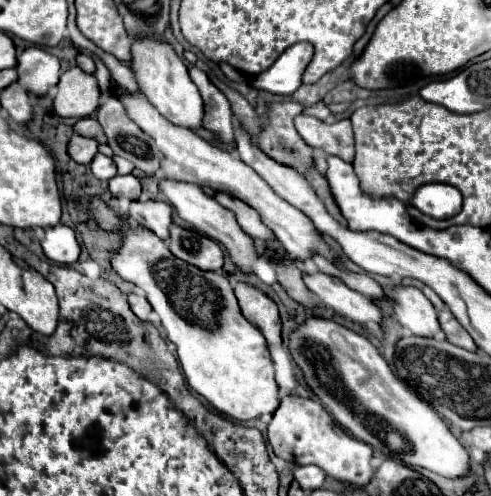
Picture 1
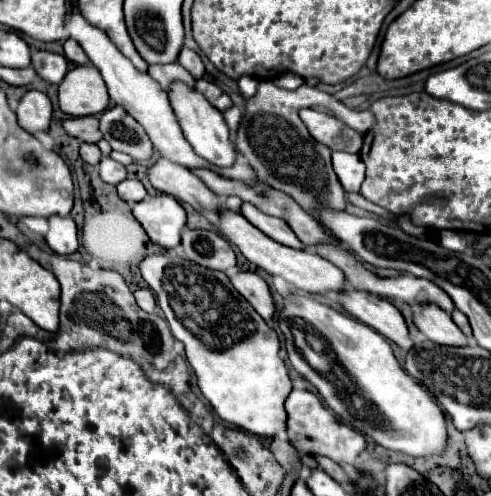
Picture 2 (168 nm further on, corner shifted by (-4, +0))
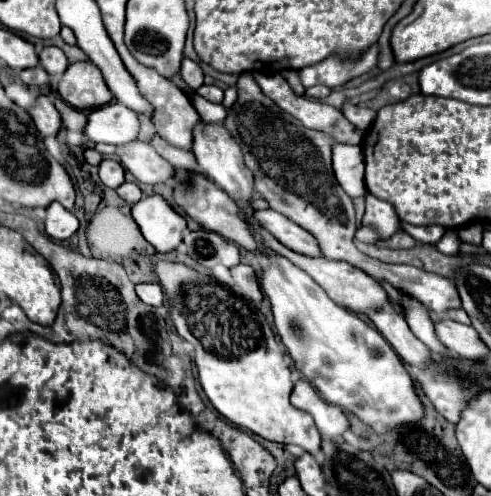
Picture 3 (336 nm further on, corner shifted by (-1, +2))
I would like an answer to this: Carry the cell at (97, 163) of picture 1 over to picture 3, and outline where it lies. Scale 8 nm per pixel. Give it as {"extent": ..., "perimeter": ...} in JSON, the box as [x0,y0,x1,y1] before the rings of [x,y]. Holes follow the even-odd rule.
{"extent":[99,158,125,188],"perimeter":[[[105,158],[101,164],[99,164],[99,178],[101,182],[107,186],[107,188],[117,188],[125,182],[123,178],[125,170],[123,166],[117,162],[117,160],[111,160],[111,158]]]}

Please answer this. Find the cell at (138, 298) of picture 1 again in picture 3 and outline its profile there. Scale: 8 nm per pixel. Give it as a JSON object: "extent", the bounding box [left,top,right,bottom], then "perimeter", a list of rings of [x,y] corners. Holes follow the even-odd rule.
{"extent":[135,282,163,306],"perimeter":[[[149,282],[149,284],[137,284],[135,286],[135,292],[137,296],[141,298],[141,302],[149,304],[149,306],[163,306],[163,290],[157,282]]]}

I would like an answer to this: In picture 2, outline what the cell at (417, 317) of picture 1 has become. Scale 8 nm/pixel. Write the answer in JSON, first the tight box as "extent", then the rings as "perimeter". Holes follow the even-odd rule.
{"extent":[414,304,470,346],"perimeter":[[[426,304],[418,314],[414,314],[414,324],[424,332],[432,342],[442,346],[468,346],[470,340],[454,324],[448,312],[440,310],[434,304]]]}

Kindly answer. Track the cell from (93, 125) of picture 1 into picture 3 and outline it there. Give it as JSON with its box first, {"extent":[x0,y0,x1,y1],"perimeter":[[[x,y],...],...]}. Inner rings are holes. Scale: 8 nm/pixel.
{"extent":[55,100,87,132],"perimeter":[[[57,100],[57,102],[55,102],[55,108],[59,110],[61,120],[63,120],[63,126],[65,126],[67,130],[83,132],[85,124],[87,124],[87,122],[85,122],[87,116],[85,116],[81,110],[75,110],[75,108],[67,106],[67,104],[63,104],[63,100]]]}

